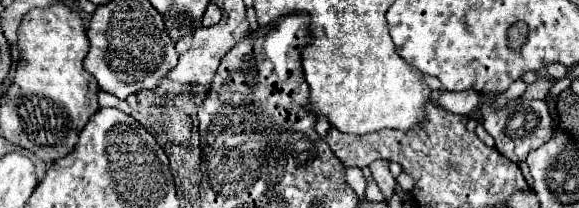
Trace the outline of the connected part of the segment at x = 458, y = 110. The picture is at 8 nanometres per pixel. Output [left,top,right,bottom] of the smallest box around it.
[438,90,480,114]

